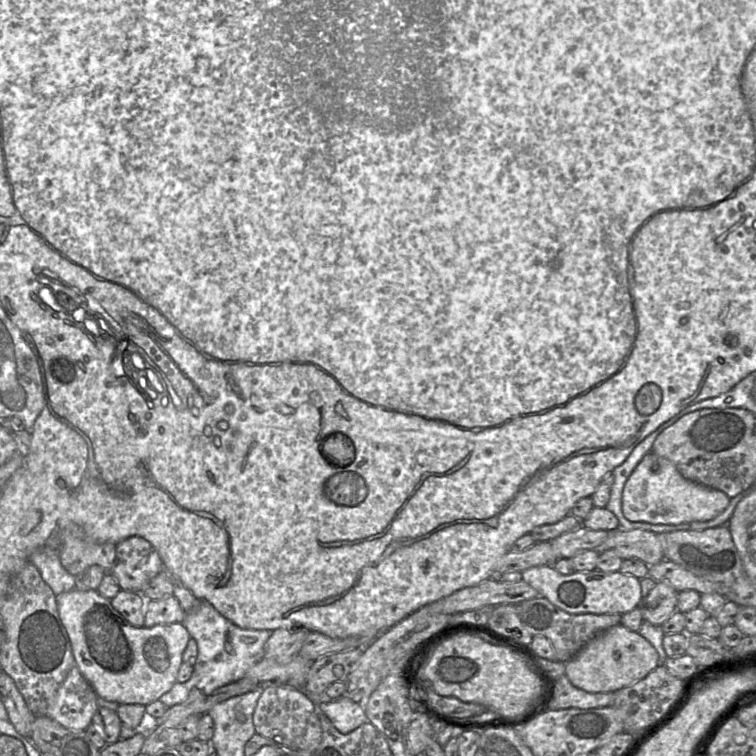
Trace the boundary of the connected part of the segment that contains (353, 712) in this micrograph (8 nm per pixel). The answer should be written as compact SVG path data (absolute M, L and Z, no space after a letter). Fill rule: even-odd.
M344 696L329 702L323 701L317 707L341 734L348 734L368 722L362 704Z

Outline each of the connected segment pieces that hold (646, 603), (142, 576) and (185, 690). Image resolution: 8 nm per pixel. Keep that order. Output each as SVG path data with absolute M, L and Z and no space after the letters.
M656 583L639 605L643 621L661 626L677 611L677 596L678 592L670 585Z
M131 536L116 544L116 559L109 573L121 589L141 593L149 581L163 569L163 561L154 546L143 537Z
M201 600L193 611L187 612L182 624L197 642L198 656L190 679L184 683L177 681L159 698L167 708L184 702L193 689L212 694L216 689L246 677L247 671L264 658L265 643L273 632L240 628L206 600Z

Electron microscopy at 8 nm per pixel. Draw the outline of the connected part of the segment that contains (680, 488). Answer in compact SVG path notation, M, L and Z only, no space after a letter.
M646 454L627 479L622 493L622 511L631 522L678 525L709 521L722 513L730 498L722 491L686 479L666 458Z

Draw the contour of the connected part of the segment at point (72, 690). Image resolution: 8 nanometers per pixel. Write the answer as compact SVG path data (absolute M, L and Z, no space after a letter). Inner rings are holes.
M74 665L48 706L46 716L69 730L85 731L98 710L97 698L93 687Z

